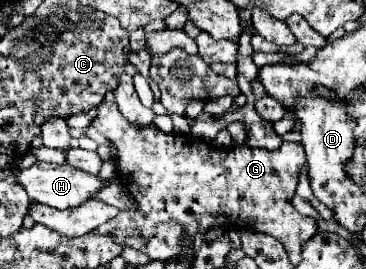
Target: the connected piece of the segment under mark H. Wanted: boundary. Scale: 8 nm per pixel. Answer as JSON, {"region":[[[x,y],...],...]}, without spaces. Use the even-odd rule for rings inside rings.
{"region":[[[38,161],[36,165],[32,165],[30,169],[24,169],[18,177],[18,183],[28,191],[30,199],[38,201],[38,203],[44,203],[44,205],[50,205],[50,207],[58,207],[58,209],[70,209],[70,207],[76,207],[76,205],[82,205],[84,201],[92,199],[98,191],[102,191],[106,185],[110,185],[112,181],[118,181],[118,177],[110,177],[108,181],[98,177],[98,175],[90,175],[90,173],[84,173],[68,163],[62,163],[62,165],[54,165],[54,163],[44,163],[44,161]]]}

